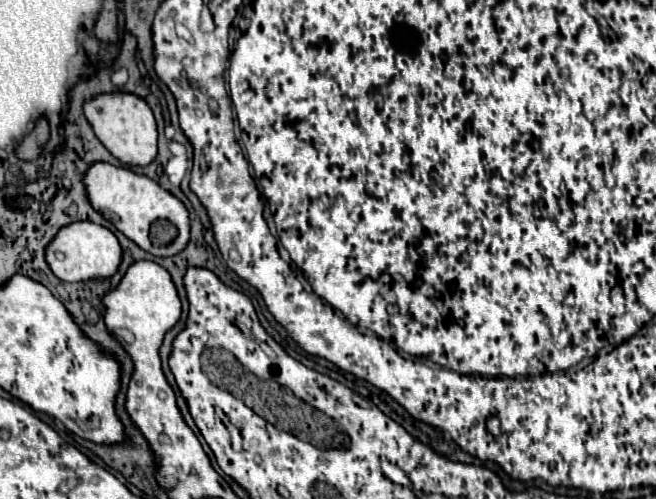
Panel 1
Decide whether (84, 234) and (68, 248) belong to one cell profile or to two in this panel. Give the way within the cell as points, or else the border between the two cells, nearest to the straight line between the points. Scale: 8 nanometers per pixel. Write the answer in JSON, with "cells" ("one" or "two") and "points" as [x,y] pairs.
{"cells":"one","points":[[74,238]]}

